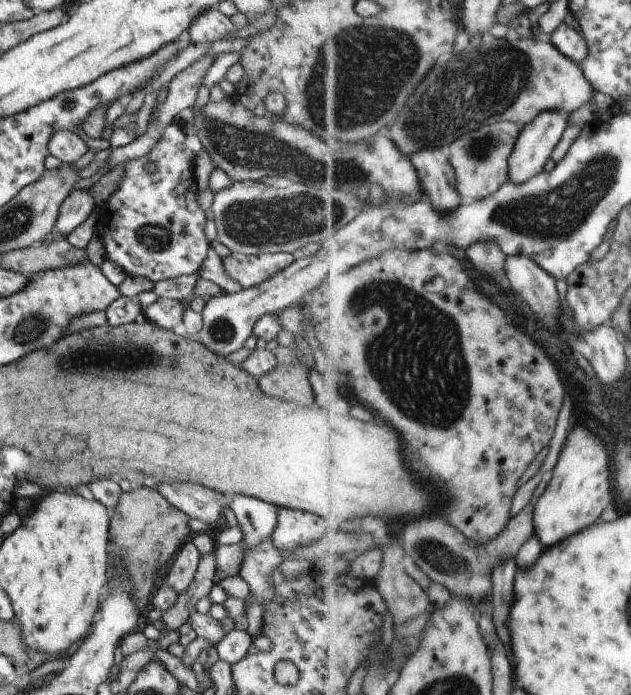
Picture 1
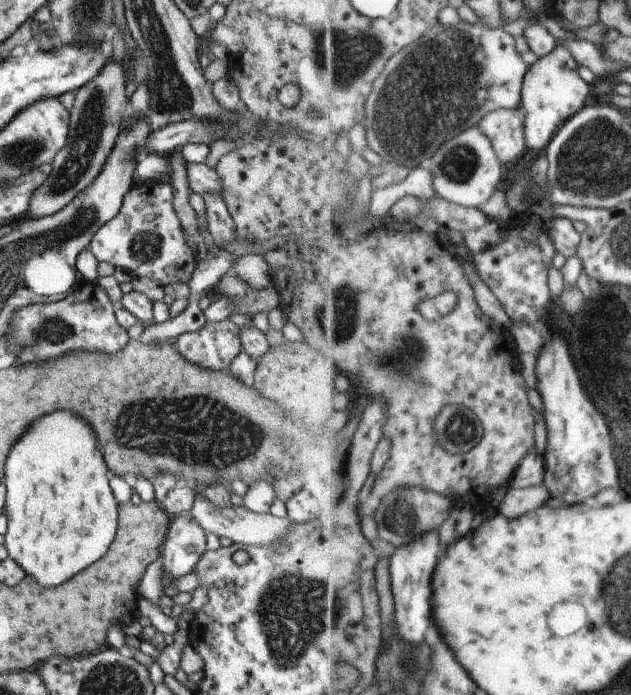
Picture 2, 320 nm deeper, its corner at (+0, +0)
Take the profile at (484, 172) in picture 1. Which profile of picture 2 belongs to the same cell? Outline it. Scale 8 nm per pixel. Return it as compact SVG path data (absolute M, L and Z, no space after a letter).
M521 106L498 108L490 112L479 125L491 139L499 160L503 164L515 164L523 158L528 148L526 141L526 112Z

